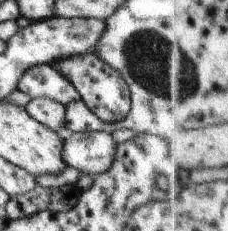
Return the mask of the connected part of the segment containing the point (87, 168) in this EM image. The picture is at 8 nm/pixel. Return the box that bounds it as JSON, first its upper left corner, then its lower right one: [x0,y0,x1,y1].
[62,131,117,176]

